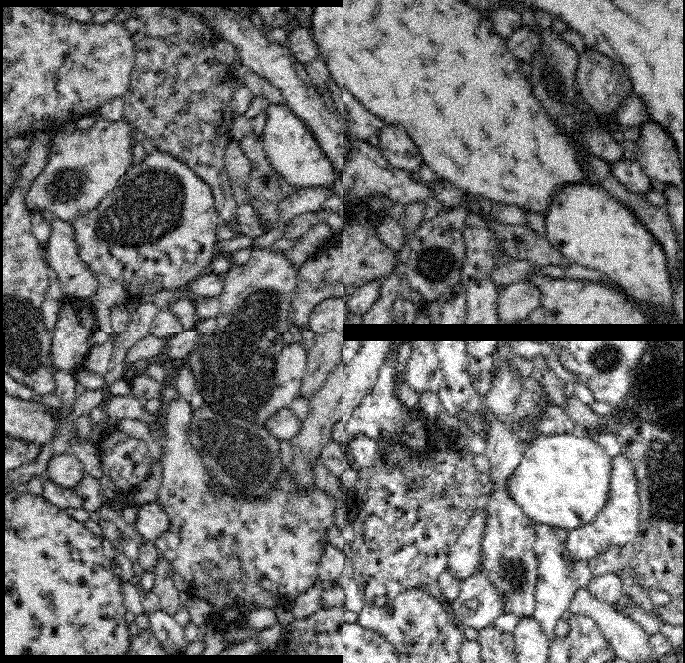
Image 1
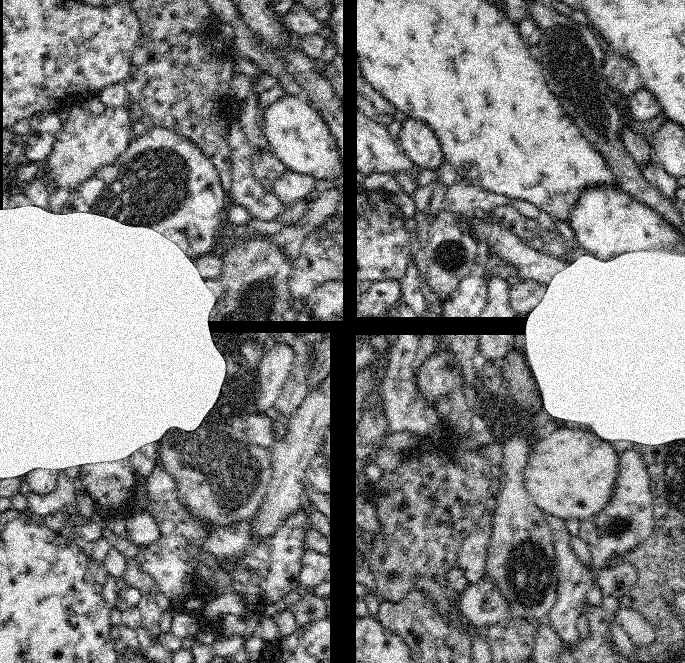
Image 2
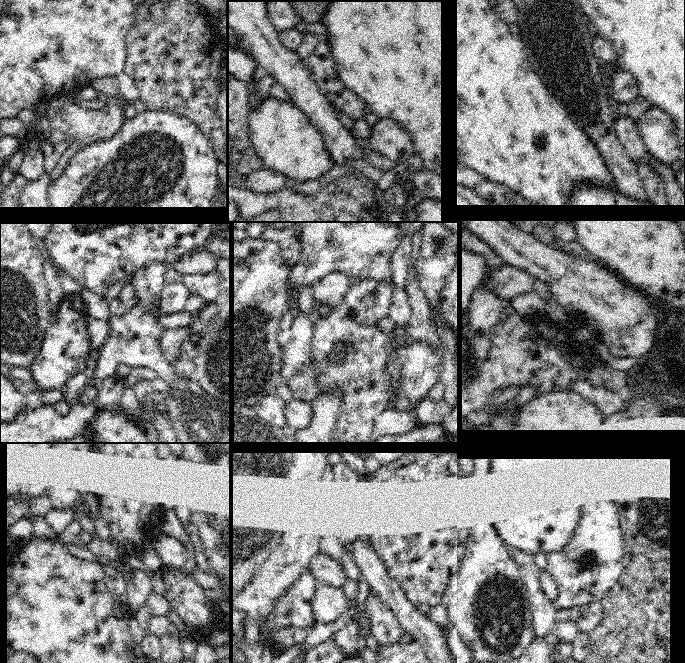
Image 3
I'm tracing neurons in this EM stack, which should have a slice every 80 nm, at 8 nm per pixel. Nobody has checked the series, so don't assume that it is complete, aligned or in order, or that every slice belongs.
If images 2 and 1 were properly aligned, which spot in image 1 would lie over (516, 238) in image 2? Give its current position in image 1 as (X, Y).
(500, 245)

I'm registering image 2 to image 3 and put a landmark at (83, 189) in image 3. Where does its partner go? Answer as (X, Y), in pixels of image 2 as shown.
(88, 207)

